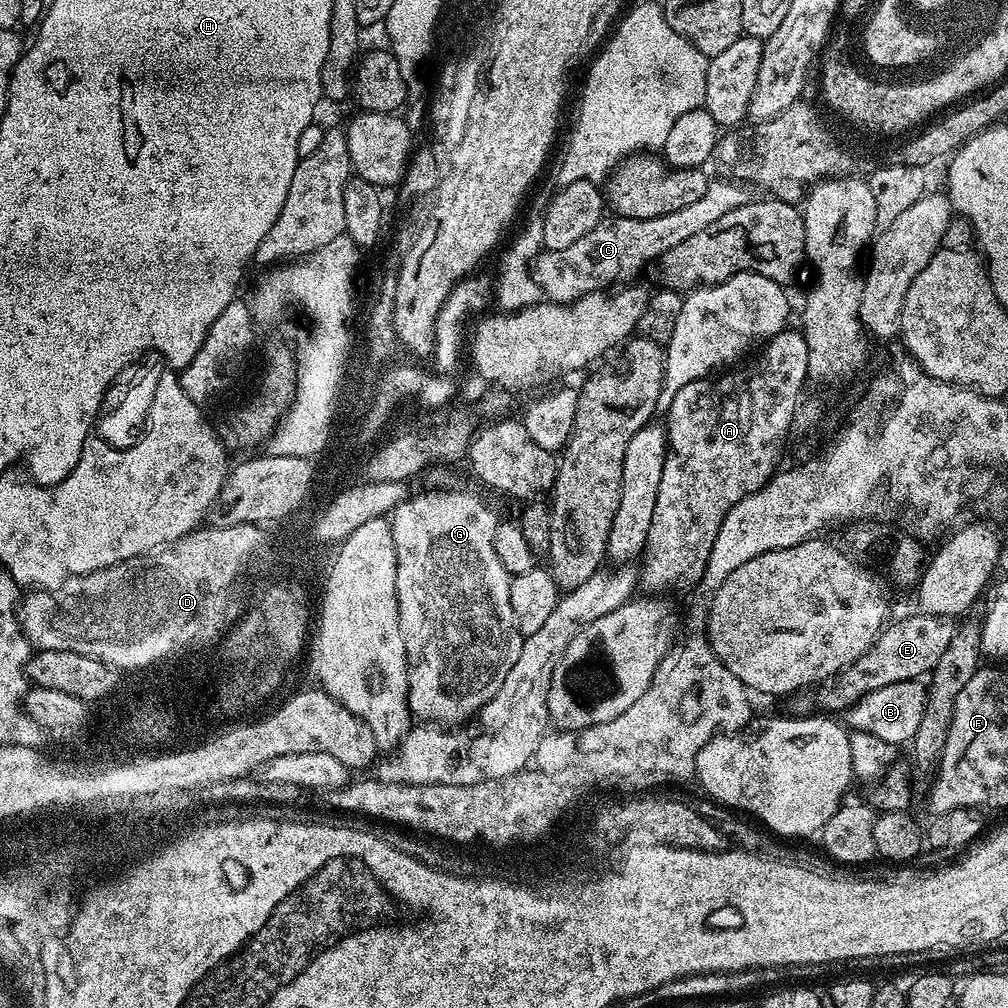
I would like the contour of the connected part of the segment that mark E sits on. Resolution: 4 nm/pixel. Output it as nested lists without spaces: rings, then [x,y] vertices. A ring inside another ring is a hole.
[[[915,615],[904,616],[896,621],[893,619],[883,628],[862,658],[843,668],[836,676],[815,685],[816,704],[825,708],[820,710],[828,714],[840,714],[851,704],[857,704],[868,692],[882,690],[882,686],[894,686],[894,682],[927,677],[938,658],[942,658],[946,646],[950,646],[950,638],[954,638],[957,625],[942,616]]]

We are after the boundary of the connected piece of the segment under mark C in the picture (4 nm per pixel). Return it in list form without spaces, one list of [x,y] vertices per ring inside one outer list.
[[[702,196],[697,202],[684,206],[681,210],[671,211],[670,214],[659,215],[658,218],[640,220],[617,217],[609,225],[609,222],[602,222],[584,238],[568,246],[568,264],[576,268],[576,264],[580,264],[580,252],[584,252],[584,260],[588,260],[588,280],[592,280],[592,276],[600,276],[600,280],[592,280],[592,284],[584,288],[584,293],[588,296],[594,292],[605,291],[612,286],[610,284],[614,281],[616,281],[614,283],[622,284],[636,277],[634,275],[643,269],[640,264],[642,256],[648,263],[657,259],[658,246],[663,252],[672,249],[674,245],[684,242],[686,238],[690,238],[699,230],[704,230],[711,222],[722,218],[720,206],[722,204],[718,202],[716,196]]]

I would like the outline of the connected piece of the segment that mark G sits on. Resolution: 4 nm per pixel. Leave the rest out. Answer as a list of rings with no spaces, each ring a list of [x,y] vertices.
[[[432,488],[429,492],[420,492],[417,496],[409,495],[390,513],[392,537],[396,547],[396,594],[398,596],[398,618],[402,626],[402,642],[406,642],[406,662],[408,663],[408,710],[417,721],[437,726],[460,726],[471,721],[494,694],[498,694],[498,686],[506,682],[506,674],[510,674],[514,662],[518,662],[518,654],[522,654],[524,637],[520,635],[514,622],[514,610],[510,610],[510,582],[506,566],[494,554],[494,530],[498,517],[488,509],[488,504],[480,496],[467,492],[464,488]]]

